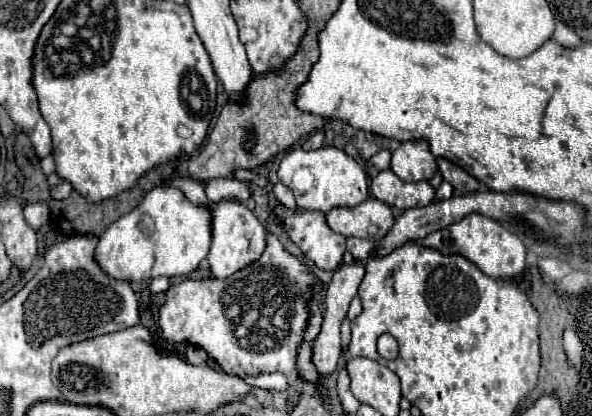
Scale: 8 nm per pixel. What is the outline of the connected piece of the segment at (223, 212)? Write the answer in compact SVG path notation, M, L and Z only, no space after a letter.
M175 178L175 180L169 180L167 184L179 188L189 198L189 202L193 202L197 206L209 206L213 218L211 218L211 248L209 248L207 260L209 260L209 270L211 270L211 274L215 278L225 280L233 272L237 272L237 270L241 270L241 268L245 268L251 262L261 258L261 254L265 250L265 236L267 236L267 232L265 232L265 226L257 220L257 216L245 204L235 202L235 200L211 202L205 196L203 186L193 182L193 180Z

